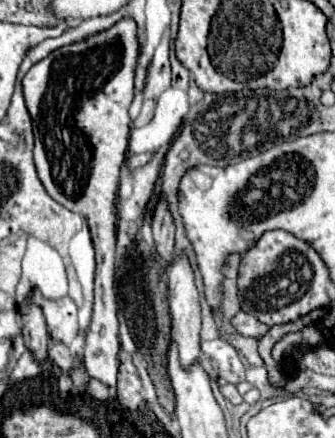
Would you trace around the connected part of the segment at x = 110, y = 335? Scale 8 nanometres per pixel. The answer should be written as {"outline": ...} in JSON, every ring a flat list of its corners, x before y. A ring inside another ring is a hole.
{"outline":[[121,18,109,30,87,36,81,42,63,46,51,52,47,58,31,66,31,70,23,78,23,96,27,110,33,118,33,134,35,134,35,166,41,184,49,192,53,200,69,208,71,212,79,212,87,218,91,228,91,238,95,248,95,282,93,316,87,332,83,364,87,374,105,386,116,387,119,362,119,336,117,336,117,302,113,288,113,272,115,272,115,208,117,208,117,184,121,164,125,160,127,138,129,138,129,106,135,94,135,68,139,60,139,38,137,24,133,18]]}

